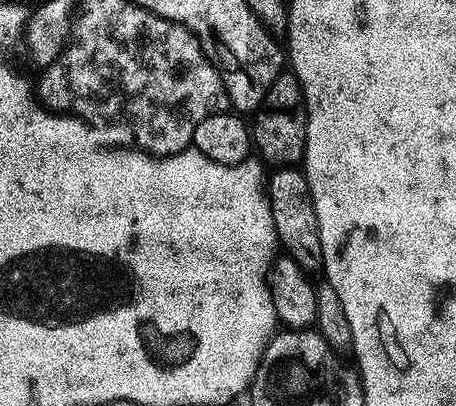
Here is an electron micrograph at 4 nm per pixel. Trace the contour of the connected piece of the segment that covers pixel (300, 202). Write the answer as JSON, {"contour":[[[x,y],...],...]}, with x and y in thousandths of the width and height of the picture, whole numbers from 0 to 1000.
{"contour":[[[607,409],[596,424],[586,433],[583,458],[592,520],[601,525],[605,586],[621,626],[647,643],[671,672],[708,670],[706,584],[697,564],[697,534],[689,525],[675,438],[667,433],[664,419],[647,409]]]}

